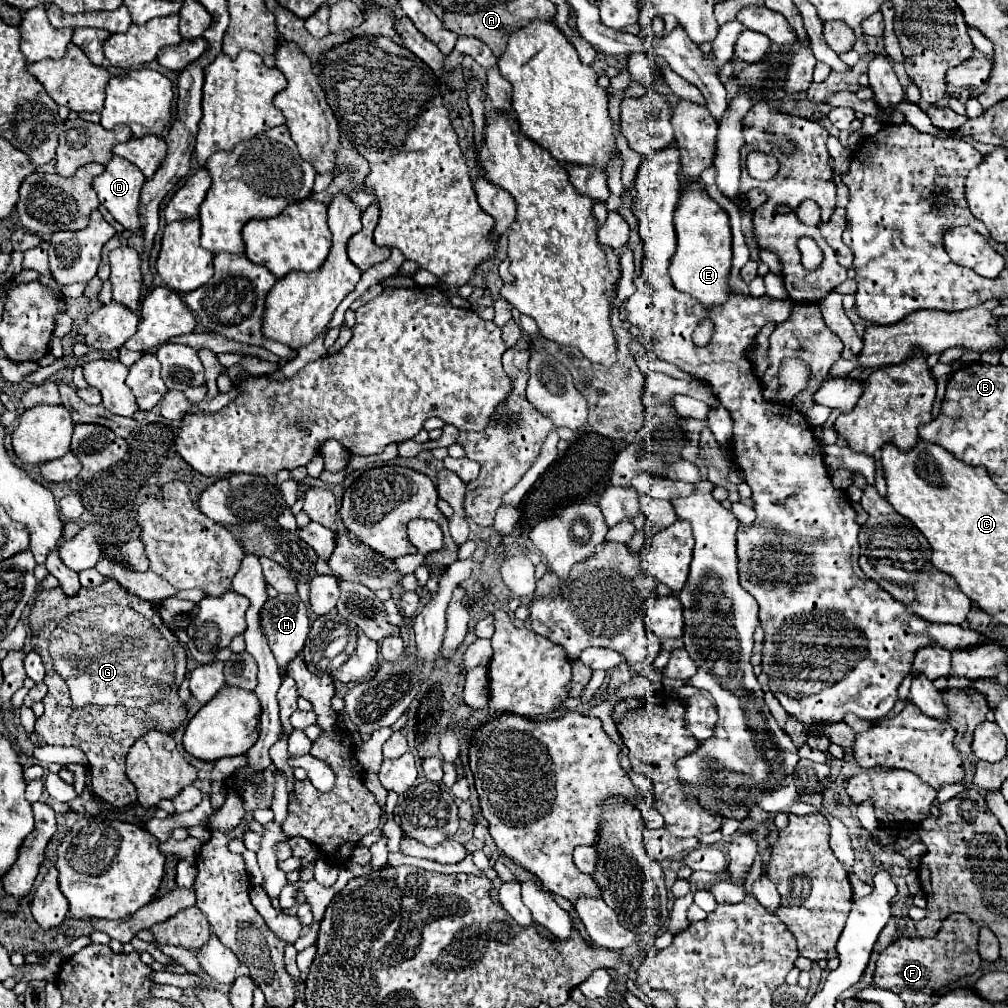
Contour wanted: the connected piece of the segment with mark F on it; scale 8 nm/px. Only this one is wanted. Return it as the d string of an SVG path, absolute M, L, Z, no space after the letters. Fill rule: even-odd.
M950 915L944 925L933 938L900 937L892 945L888 945L876 961L876 971L872 979L872 987L888 989L906 1003L906 1007L926 1005L930 997L950 981L956 981L962 975L974 973L980 967L978 955L978 925L966 915Z

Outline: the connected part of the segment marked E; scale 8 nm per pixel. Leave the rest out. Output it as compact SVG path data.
M702 179L690 183L682 191L674 213L674 229L678 237L676 253L670 261L670 277L674 287L686 295L692 295L706 307L726 303L726 299L730 299L732 233L728 213L706 195Z

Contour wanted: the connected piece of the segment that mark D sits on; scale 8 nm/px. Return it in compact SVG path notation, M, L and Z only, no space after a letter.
M114 157L102 175L94 179L94 189L100 203L110 211L110 215L124 225L124 229L140 231L140 191L146 177L134 163L122 157Z

